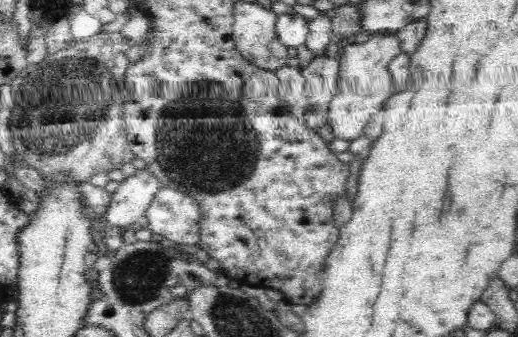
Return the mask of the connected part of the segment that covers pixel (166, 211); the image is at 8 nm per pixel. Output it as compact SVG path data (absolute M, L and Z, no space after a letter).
M162 186L146 210L144 224L155 238L172 245L195 245L200 239L200 206L186 194L171 187Z

